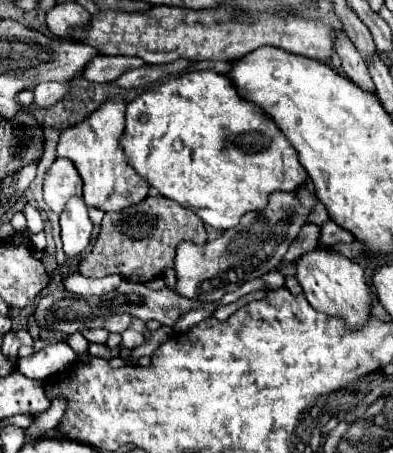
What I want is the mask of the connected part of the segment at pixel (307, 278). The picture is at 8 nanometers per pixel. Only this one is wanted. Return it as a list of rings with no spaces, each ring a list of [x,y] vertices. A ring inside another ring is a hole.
[[[313,249],[305,253],[305,257],[301,257],[295,265],[295,277],[301,283],[303,293],[313,309],[343,319],[347,329],[359,329],[369,319],[373,307],[373,293],[365,281],[363,267],[359,267],[355,261],[337,253],[329,253],[325,249]]]

